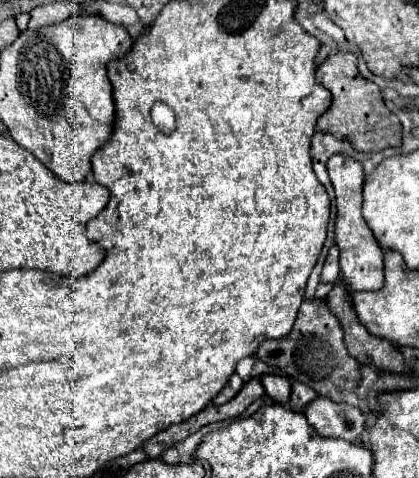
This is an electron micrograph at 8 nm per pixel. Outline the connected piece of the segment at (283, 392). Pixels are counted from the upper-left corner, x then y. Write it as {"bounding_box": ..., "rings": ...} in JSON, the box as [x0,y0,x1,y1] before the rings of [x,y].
{"bounding_box":[261,375,291,405],"rings":[[[263,375],[261,377],[267,395],[281,405],[289,403],[289,395],[291,395],[291,379],[283,377],[283,375]]]}

